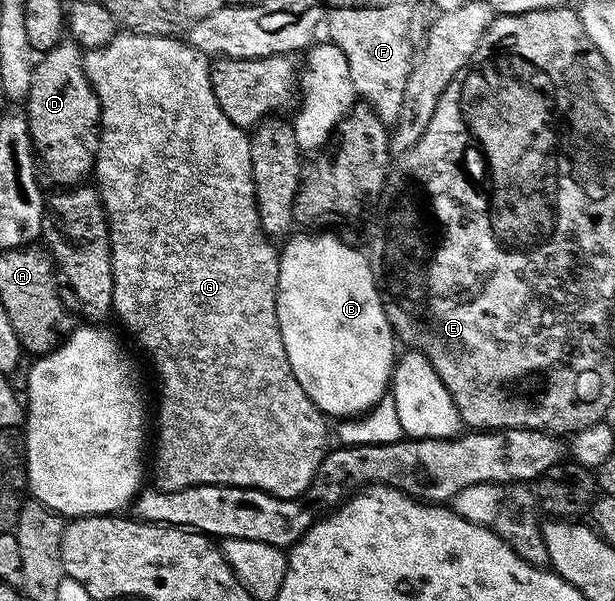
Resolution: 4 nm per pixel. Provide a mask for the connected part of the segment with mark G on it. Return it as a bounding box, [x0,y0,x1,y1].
[82,32,329,498]

